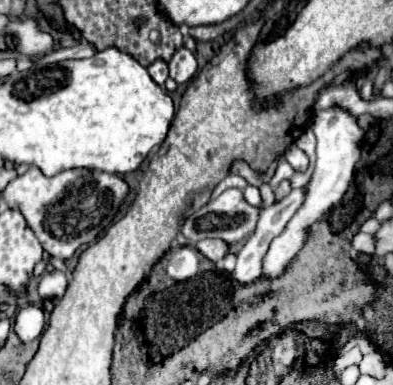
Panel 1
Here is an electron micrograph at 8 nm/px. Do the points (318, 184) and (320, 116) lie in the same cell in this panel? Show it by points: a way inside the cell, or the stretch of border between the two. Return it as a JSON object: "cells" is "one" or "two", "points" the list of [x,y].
{"cells":"one","points":[[334,153]]}

